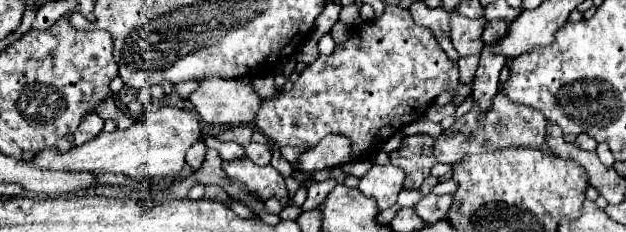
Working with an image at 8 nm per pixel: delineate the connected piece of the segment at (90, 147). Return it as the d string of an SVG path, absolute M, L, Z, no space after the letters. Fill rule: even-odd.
M161 107L151 111L147 117L135 121L129 129L115 129L111 133L101 131L95 139L81 147L71 147L69 151L59 149L41 149L35 153L31 163L37 169L47 171L71 171L71 173L123 173L129 177L145 179L145 177L169 177L177 175L185 165L185 151L199 139L201 127L195 113L177 109L177 107Z

